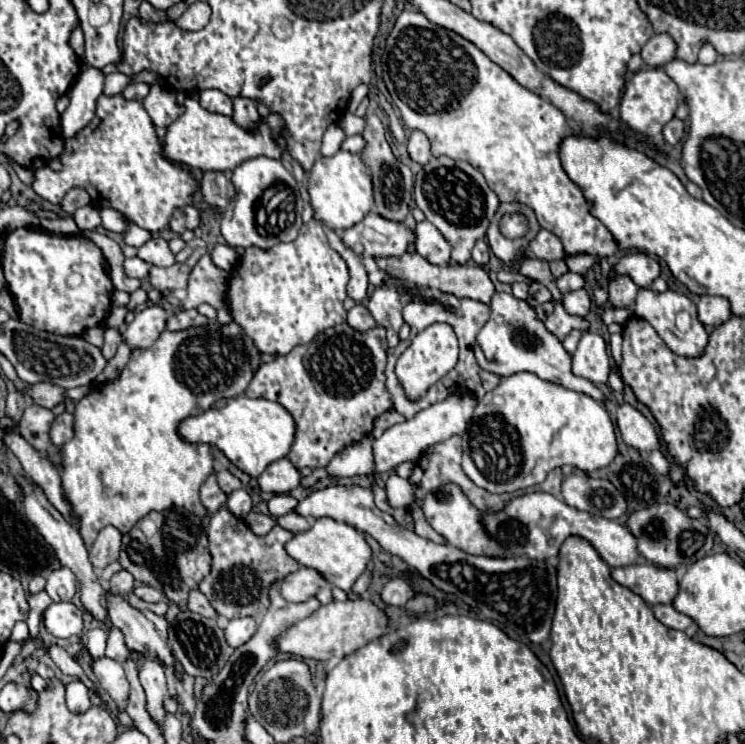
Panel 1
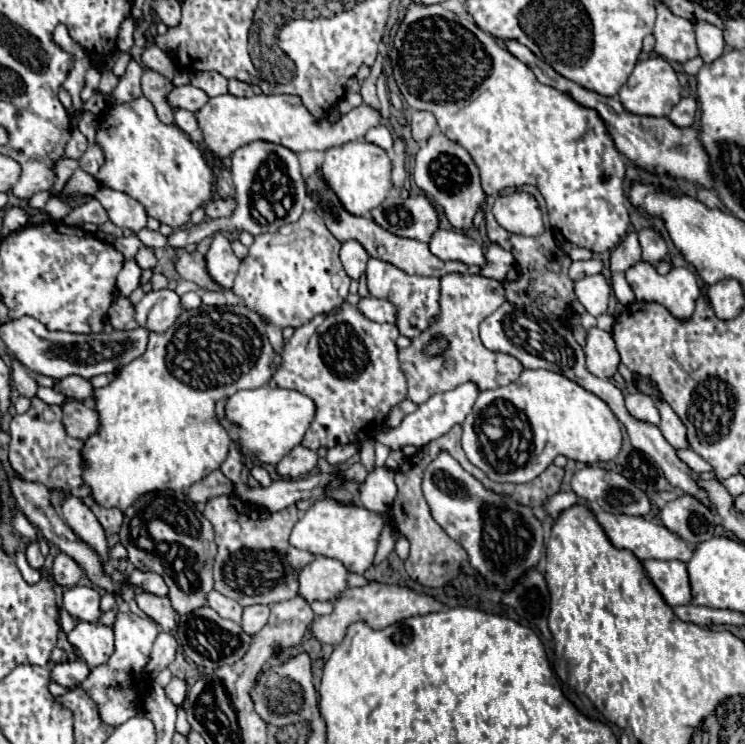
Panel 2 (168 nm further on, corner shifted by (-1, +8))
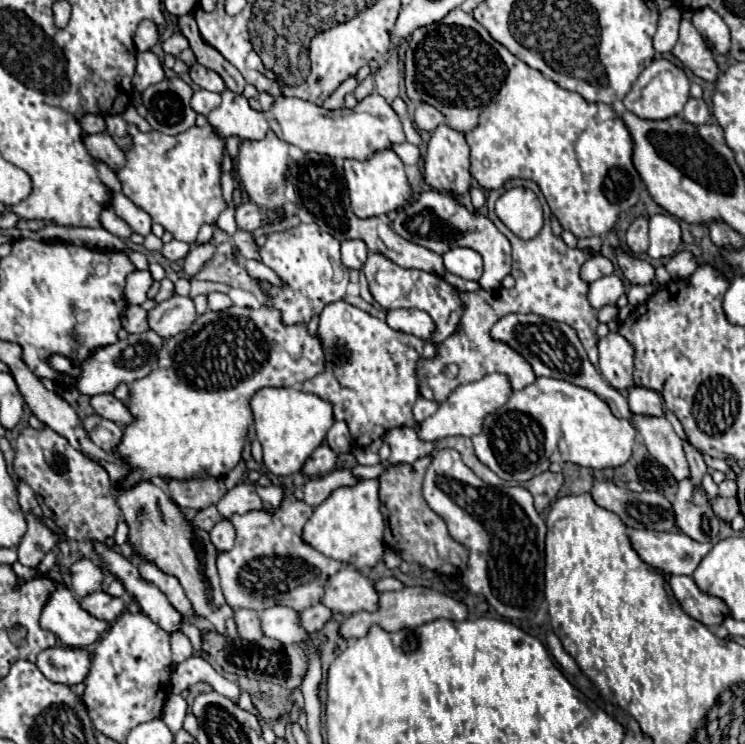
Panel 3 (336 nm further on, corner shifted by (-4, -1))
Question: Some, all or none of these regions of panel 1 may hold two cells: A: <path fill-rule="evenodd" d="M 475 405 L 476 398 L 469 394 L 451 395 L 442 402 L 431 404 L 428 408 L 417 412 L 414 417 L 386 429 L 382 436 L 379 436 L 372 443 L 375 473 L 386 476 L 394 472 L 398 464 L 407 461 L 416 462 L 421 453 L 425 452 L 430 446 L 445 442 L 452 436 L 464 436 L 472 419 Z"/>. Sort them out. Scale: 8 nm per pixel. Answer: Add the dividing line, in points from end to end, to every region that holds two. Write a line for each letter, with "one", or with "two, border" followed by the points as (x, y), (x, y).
A: one

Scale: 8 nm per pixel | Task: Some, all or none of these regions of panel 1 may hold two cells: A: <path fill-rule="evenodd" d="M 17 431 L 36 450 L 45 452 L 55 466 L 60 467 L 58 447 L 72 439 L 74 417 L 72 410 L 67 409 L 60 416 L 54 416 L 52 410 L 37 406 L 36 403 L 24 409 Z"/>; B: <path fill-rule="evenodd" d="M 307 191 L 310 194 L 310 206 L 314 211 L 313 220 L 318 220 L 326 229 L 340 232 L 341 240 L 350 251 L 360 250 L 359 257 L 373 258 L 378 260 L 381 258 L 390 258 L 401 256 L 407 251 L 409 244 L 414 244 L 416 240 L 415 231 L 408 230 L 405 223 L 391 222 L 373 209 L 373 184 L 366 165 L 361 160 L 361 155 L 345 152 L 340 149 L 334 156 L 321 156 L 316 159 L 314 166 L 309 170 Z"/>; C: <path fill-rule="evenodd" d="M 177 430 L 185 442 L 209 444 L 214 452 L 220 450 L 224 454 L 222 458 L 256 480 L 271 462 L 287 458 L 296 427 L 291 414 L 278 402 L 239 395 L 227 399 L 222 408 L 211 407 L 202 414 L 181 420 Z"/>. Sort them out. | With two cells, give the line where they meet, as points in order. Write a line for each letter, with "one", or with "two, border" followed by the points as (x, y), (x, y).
A: two, border (55, 416), (49, 425), (48, 434), (51, 442), (57, 447)
B: two, border (373, 210), (370, 210), (359, 221), (340, 232)
C: one

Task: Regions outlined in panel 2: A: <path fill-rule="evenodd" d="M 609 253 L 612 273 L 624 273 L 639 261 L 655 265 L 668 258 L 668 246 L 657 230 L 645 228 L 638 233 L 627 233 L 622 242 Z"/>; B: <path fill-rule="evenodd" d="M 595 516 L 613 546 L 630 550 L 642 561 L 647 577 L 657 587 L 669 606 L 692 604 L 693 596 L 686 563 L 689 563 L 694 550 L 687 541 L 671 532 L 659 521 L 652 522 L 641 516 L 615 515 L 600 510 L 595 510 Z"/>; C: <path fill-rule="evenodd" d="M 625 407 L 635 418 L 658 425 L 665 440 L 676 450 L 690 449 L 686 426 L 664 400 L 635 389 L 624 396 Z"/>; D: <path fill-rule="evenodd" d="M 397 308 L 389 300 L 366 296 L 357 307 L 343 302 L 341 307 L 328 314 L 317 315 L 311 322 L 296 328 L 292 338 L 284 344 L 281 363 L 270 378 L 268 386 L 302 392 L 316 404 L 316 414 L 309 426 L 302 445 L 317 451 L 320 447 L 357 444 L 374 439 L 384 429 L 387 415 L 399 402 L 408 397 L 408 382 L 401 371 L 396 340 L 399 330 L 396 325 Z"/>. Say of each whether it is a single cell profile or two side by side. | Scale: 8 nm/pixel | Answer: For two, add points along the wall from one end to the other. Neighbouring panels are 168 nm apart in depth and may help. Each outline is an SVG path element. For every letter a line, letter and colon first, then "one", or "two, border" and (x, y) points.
A: two, border (638, 233), (640, 247), (642, 260)
B: two, border (642, 561), (652, 558), (679, 559), (685, 563)
C: two, border (655, 398), (655, 405), (659, 412), (658, 424)
D: two, border (356, 308), (371, 320), (395, 323)

